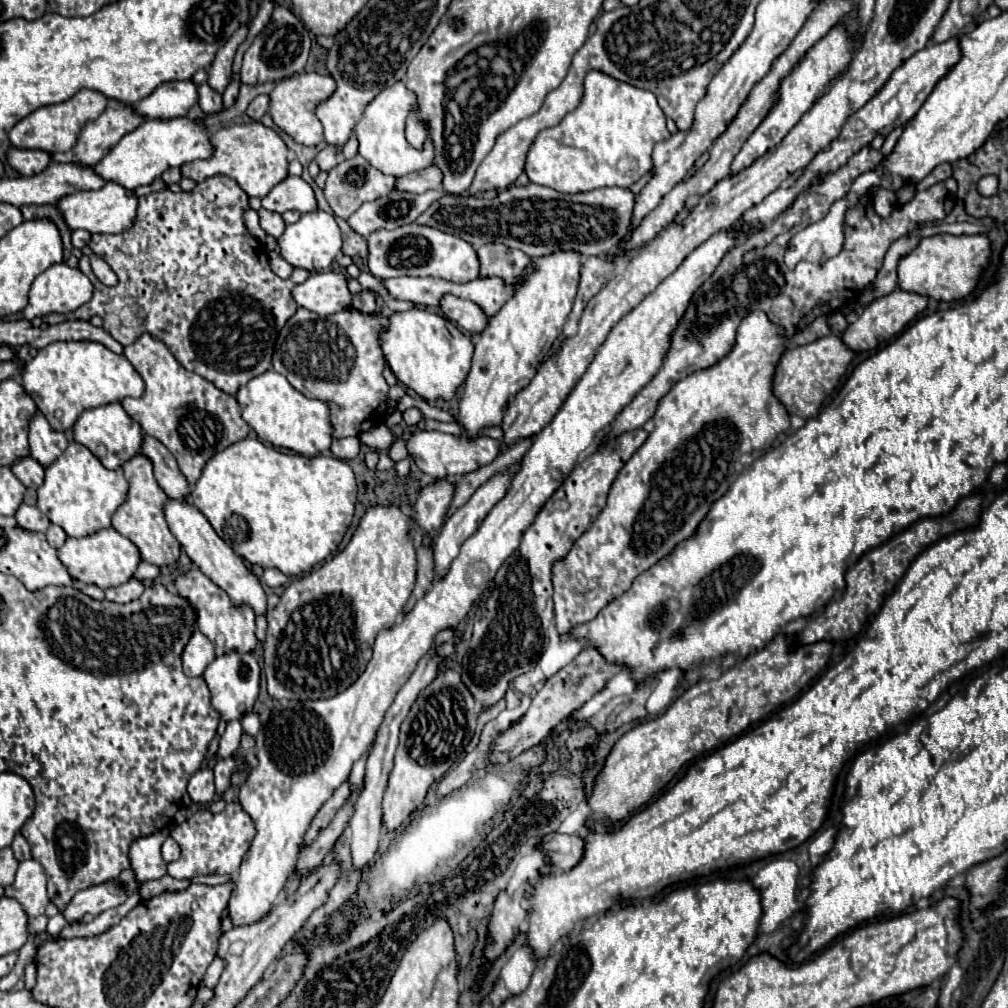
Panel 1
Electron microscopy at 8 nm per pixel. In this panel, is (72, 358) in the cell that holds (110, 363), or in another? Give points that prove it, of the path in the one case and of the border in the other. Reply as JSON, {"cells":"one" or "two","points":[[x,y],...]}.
{"cells":"one","points":[[91,359]]}

